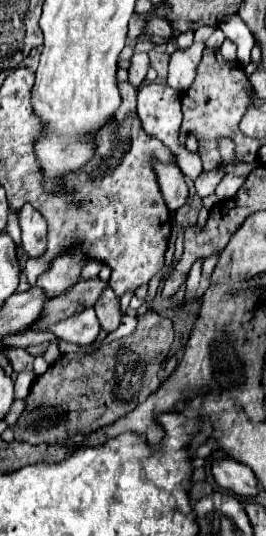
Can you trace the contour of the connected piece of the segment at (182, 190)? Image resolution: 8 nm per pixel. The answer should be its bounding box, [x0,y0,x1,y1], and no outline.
[155,161,189,211]

